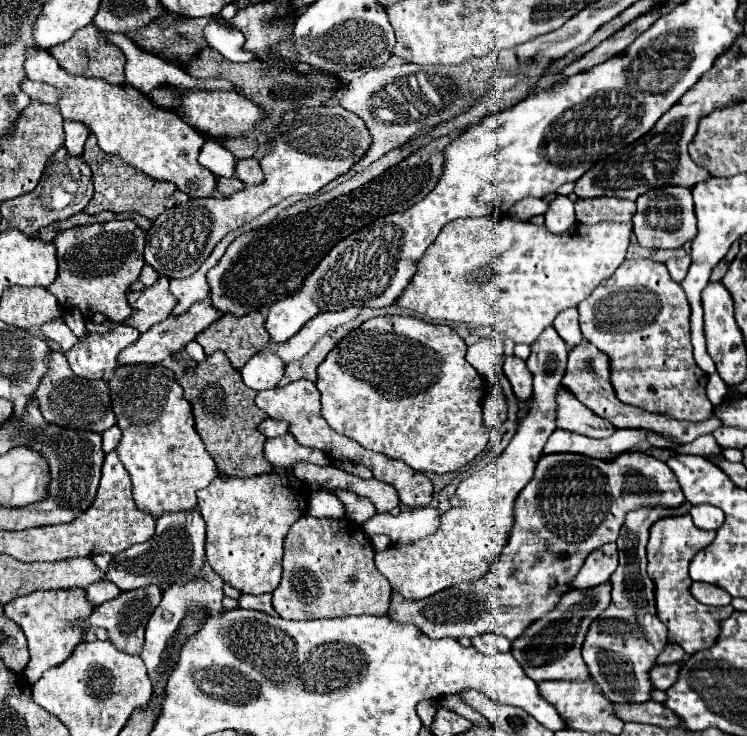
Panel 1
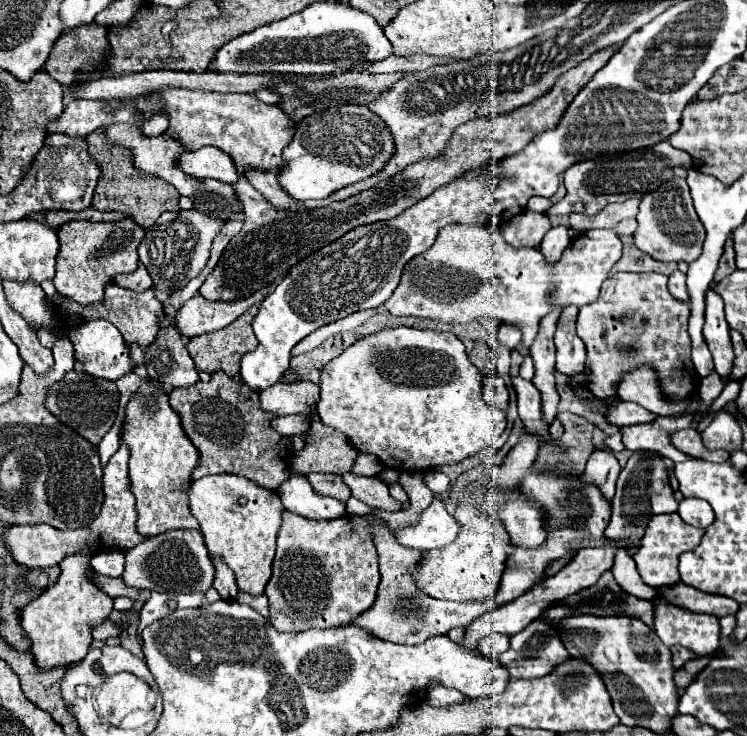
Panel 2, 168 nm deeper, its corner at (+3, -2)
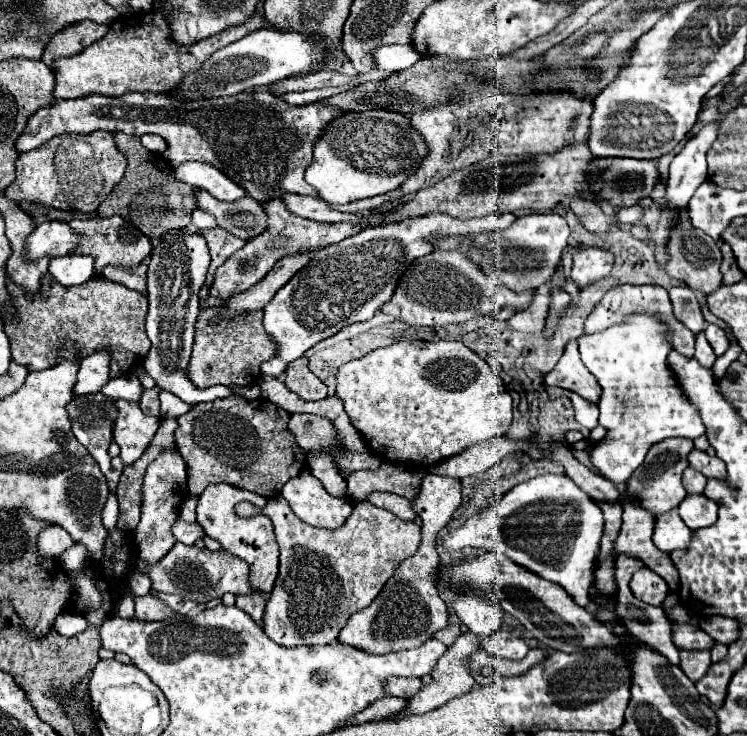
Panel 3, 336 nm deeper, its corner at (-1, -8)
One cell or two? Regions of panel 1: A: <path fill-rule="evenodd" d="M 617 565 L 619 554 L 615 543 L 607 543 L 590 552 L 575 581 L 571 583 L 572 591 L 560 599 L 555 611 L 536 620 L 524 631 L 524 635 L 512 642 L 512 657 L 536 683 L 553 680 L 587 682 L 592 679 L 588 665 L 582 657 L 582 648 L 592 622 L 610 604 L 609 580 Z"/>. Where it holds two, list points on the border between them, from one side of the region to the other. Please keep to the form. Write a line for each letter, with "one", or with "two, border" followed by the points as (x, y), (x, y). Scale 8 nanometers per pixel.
A: two, border (609, 581), (591, 587), (573, 589)

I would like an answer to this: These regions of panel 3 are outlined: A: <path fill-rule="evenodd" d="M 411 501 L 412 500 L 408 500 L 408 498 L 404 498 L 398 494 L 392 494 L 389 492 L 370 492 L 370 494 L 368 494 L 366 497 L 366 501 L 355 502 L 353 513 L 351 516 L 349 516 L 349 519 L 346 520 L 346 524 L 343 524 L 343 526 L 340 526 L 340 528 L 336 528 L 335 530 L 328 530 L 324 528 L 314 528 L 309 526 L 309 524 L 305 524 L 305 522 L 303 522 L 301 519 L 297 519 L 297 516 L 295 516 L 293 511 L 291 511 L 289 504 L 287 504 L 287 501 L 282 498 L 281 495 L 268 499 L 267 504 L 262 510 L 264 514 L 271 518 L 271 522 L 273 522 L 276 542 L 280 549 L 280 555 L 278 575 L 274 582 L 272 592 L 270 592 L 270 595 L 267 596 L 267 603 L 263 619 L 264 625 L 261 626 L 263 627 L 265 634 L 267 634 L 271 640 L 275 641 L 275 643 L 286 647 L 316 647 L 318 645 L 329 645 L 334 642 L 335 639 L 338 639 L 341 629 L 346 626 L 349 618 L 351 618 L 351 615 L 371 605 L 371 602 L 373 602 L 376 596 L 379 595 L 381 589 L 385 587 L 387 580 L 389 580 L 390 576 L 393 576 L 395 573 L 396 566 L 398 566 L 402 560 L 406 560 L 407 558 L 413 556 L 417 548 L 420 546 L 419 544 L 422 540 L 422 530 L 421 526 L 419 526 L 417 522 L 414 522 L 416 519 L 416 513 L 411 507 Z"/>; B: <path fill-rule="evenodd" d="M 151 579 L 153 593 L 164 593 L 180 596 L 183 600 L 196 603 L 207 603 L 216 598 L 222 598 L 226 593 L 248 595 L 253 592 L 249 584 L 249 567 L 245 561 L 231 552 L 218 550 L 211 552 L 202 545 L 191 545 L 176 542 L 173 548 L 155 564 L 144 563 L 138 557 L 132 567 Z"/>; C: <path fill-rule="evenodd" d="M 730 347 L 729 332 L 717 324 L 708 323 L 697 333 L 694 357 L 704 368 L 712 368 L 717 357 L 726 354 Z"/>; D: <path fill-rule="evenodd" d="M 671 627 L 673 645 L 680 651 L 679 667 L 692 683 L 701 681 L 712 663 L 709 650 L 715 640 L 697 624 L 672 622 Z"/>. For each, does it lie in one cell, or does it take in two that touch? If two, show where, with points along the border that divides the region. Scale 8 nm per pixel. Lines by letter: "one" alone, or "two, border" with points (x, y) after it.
A: two, border (365, 501), (384, 508), (402, 519), (413, 521)
B: one
C: two, border (704, 331), (708, 344), (718, 356)
D: two, border (708, 650), (706, 648), (700, 650), (686, 648), (680, 651)

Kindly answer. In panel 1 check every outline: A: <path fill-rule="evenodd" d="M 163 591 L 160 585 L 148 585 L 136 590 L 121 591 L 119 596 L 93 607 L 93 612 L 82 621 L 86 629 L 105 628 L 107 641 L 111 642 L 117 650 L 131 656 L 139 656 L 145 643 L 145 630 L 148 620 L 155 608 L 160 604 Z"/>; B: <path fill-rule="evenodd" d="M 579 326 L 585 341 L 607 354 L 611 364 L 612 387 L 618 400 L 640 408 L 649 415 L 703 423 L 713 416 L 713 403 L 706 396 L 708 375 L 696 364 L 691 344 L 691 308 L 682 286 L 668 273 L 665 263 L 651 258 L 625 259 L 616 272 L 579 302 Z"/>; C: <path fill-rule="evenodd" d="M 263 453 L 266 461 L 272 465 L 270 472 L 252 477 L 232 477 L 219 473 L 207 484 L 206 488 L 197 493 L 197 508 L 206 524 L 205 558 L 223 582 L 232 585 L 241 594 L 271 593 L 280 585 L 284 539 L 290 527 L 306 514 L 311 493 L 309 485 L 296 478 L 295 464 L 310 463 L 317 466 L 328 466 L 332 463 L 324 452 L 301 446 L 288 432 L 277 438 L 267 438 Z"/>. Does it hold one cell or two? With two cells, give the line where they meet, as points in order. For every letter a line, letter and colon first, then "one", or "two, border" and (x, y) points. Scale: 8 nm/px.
A: one
B: one
C: one

